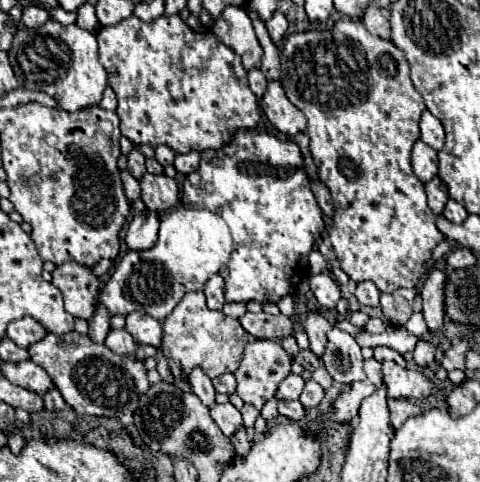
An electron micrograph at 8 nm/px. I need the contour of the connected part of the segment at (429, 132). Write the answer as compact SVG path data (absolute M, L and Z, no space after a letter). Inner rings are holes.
M425 110L421 114L419 128L421 128L421 140L425 144L433 146L435 150L441 150L443 148L443 144L445 144L445 130L443 130L441 122L429 110Z

